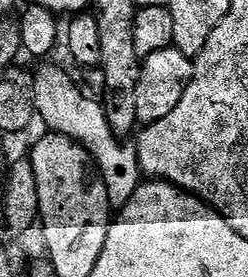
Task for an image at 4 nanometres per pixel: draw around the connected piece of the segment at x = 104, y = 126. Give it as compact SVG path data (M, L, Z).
M44 66L40 71L35 71L32 87L36 118L44 121L51 133L66 136L88 149L107 185L108 199L113 209L119 210L124 207L134 196L144 174L140 168L135 145L125 144L116 137L110 128L110 120L106 120L103 105L97 99L95 102L94 99L87 98L66 71L59 70L56 66Z

